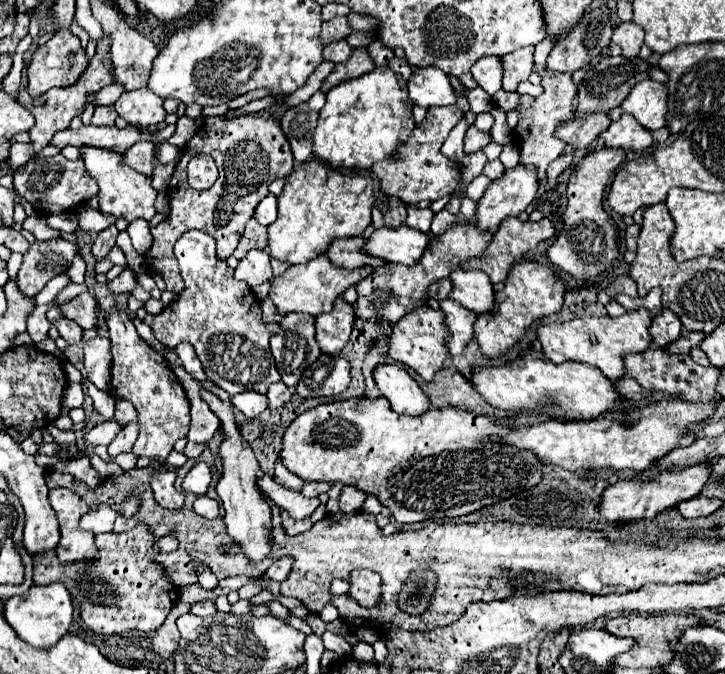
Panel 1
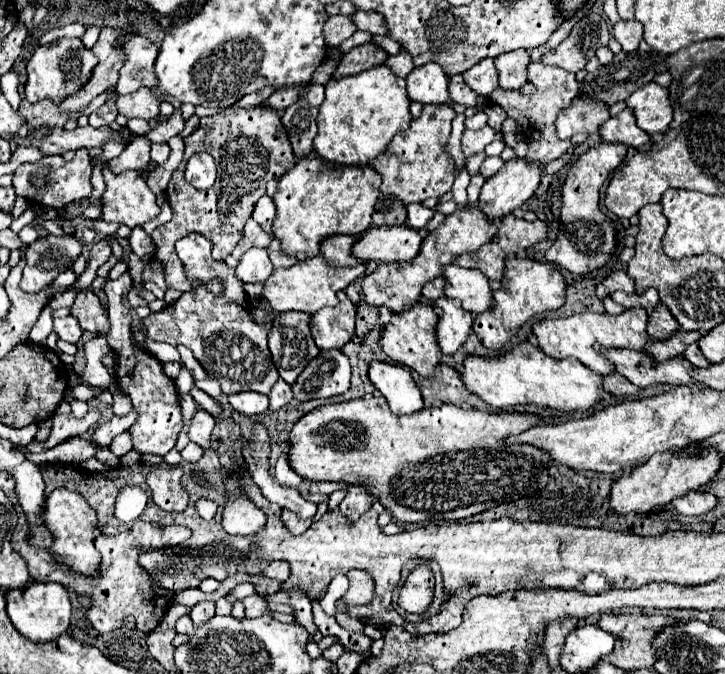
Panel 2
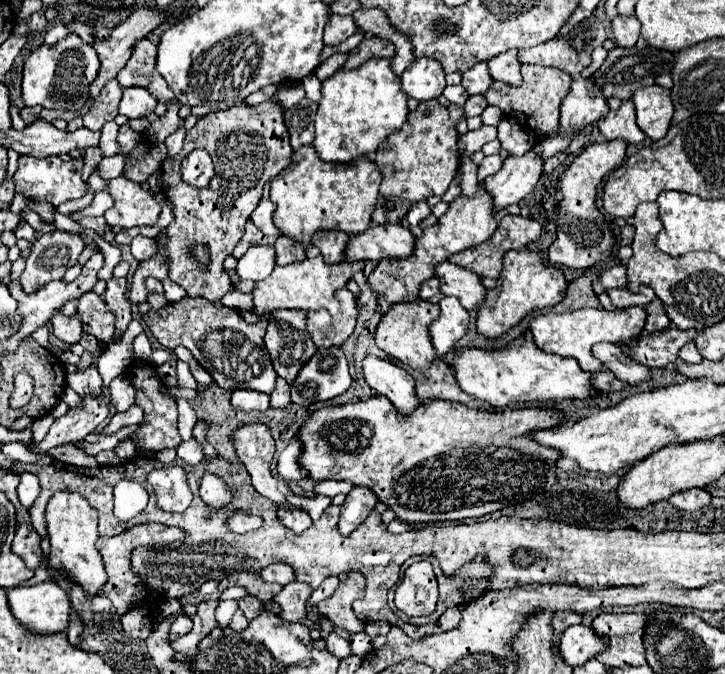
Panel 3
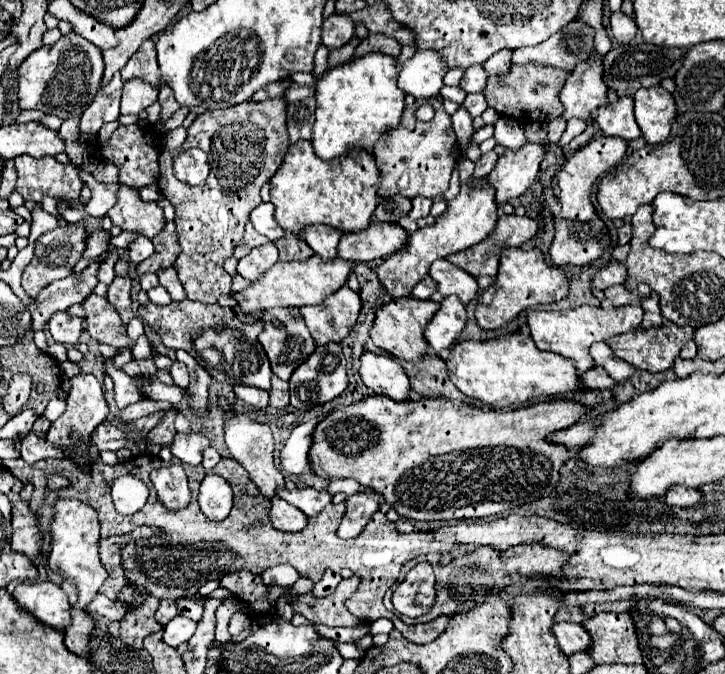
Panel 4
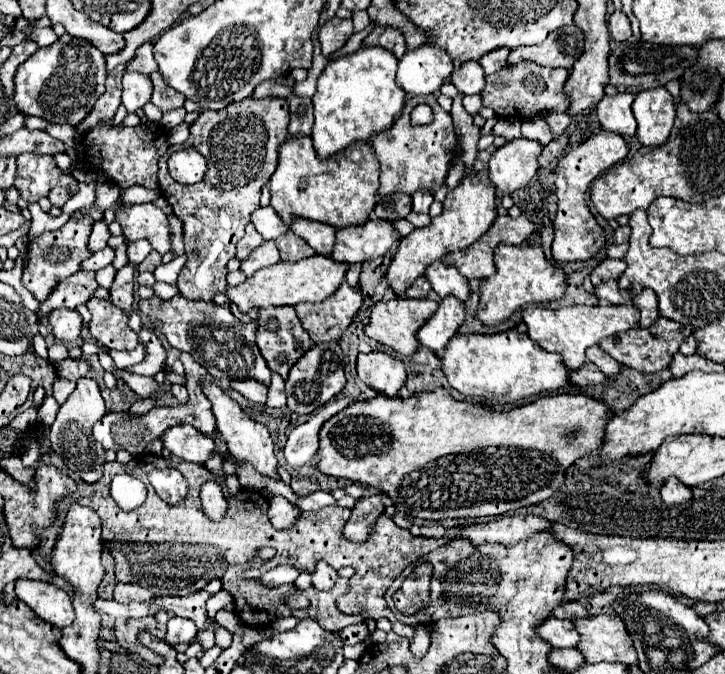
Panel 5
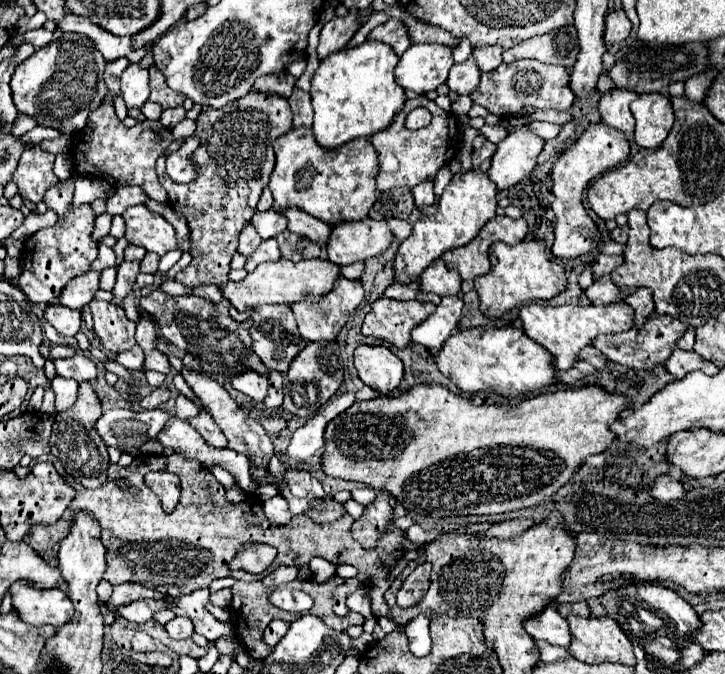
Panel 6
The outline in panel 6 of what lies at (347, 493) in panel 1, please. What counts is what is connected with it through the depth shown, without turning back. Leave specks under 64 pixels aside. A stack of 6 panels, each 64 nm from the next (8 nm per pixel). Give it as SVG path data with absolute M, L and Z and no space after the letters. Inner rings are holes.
M378 494L372 504L368 504L358 520L354 520L350 534L356 542L360 542L364 548L374 548L378 534L384 530L384 524L392 520L392 506L390 496Z

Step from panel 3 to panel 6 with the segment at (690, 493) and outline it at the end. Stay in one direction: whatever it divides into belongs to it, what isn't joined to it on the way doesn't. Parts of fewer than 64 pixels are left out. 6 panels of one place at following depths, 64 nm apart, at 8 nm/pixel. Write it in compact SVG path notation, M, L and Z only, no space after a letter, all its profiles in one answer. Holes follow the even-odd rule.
M662 474L662 476L656 480L654 488L652 488L652 496L654 496L656 500L660 500L660 502L680 500L680 498L684 498L684 494L686 494L686 490L684 490L682 482L676 480L676 478L672 478L670 474Z

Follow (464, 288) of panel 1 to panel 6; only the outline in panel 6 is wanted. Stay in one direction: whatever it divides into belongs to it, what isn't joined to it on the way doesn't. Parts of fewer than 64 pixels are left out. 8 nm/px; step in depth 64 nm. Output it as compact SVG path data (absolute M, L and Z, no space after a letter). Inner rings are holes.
M434 260L420 276L420 290L438 296L462 296L462 278L456 270L446 268L442 260Z

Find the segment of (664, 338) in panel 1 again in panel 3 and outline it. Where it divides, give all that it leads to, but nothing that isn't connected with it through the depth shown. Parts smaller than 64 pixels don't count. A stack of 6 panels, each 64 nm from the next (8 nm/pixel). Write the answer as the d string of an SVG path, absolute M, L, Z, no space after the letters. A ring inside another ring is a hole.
M654 298L652 304L648 304L646 312L648 312L646 332L656 334L656 332L664 332L666 328L670 328L670 318L668 318L668 314L664 310L664 304L660 304L658 298Z

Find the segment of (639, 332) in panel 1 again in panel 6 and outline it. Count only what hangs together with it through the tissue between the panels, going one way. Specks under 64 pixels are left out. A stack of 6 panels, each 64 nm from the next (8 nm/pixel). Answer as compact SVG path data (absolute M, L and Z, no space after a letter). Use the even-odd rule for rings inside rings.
M626 302L616 304L590 304L590 306L540 306L528 304L520 308L520 320L524 332L538 344L542 344L554 358L558 370L570 370L580 358L580 350L588 346L600 334L616 334L634 326L634 310Z

